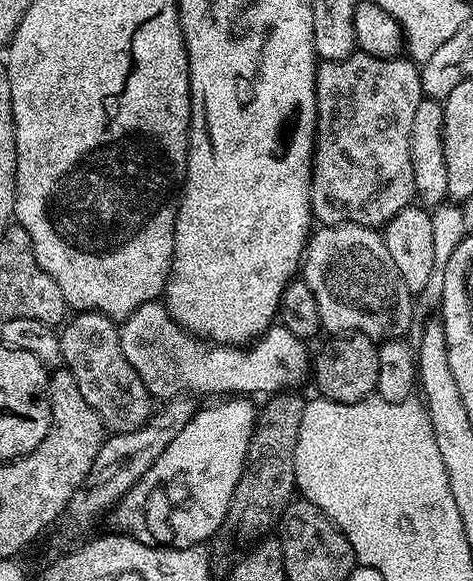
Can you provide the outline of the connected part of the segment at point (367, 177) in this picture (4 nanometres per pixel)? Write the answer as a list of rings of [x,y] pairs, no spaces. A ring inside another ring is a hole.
[[[355,50],[343,60],[319,63],[316,70],[318,135],[314,138],[314,173],[310,179],[310,210],[319,225],[358,223],[378,230],[396,218],[400,210],[411,207],[415,199],[410,145],[412,118],[423,98],[421,67],[401,55],[376,58]]]

